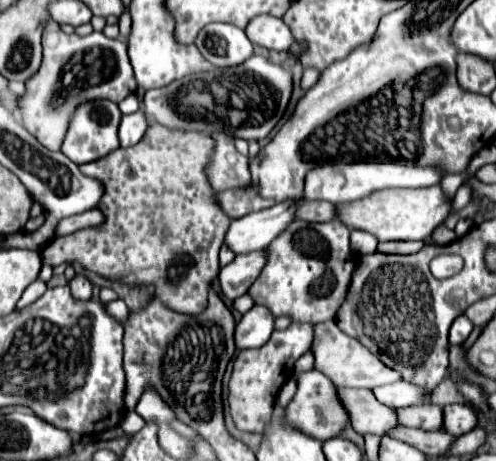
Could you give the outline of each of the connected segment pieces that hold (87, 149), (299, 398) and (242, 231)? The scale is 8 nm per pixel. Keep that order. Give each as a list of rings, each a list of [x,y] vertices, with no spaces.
[[[97,99],[97,101],[81,103],[69,119],[69,129],[67,129],[67,135],[63,139],[61,153],[65,153],[77,165],[105,157],[107,153],[111,153],[119,147],[119,139],[117,139],[119,119],[121,119],[121,111],[113,101],[107,101],[107,99],[99,101]]]
[[[307,371],[307,373],[297,373],[297,393],[291,399],[291,403],[287,405],[287,413],[289,413],[289,423],[297,425],[303,433],[309,433],[311,437],[319,439],[319,441],[327,441],[331,437],[341,437],[343,431],[351,425],[349,413],[343,407],[343,403],[339,401],[337,389],[331,383],[329,377],[325,377],[319,371]]]
[[[283,201],[265,211],[249,213],[241,219],[233,219],[225,243],[235,253],[249,253],[253,249],[265,249],[295,221],[297,203]]]

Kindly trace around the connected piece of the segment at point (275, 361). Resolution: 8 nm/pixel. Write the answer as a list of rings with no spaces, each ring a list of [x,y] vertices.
[[[291,323],[283,331],[275,331],[273,337],[259,349],[245,349],[237,355],[233,365],[233,375],[229,381],[229,407],[237,429],[261,433],[265,421],[269,421],[269,409],[273,407],[279,389],[285,381],[293,377],[295,361],[311,349],[313,325],[311,323]]]

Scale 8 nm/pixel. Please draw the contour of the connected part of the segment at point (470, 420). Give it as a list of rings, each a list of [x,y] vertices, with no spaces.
[[[451,403],[445,407],[445,431],[455,437],[469,433],[479,425],[479,417],[475,409],[467,403]]]

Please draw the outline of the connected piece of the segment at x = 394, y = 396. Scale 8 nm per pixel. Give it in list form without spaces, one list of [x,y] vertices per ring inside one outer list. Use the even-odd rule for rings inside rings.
[[[399,381],[393,385],[383,385],[373,389],[373,395],[389,407],[401,409],[401,407],[411,407],[411,405],[423,405],[431,403],[431,393],[421,389],[419,385],[411,385],[407,381]]]

